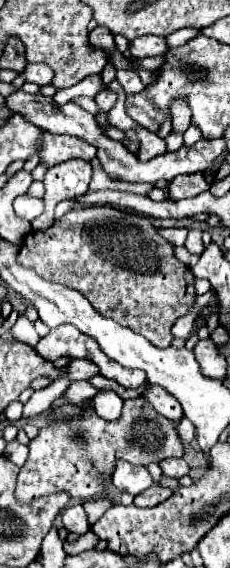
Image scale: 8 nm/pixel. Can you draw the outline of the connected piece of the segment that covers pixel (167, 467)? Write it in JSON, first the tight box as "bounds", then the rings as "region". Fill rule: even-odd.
{"bounds":[159,458,189,478],"region":[[[183,458],[163,460],[163,462],[159,462],[159,466],[161,466],[163,474],[171,476],[171,478],[181,478],[181,476],[185,476],[189,472],[189,466],[187,466],[187,462]]]}

